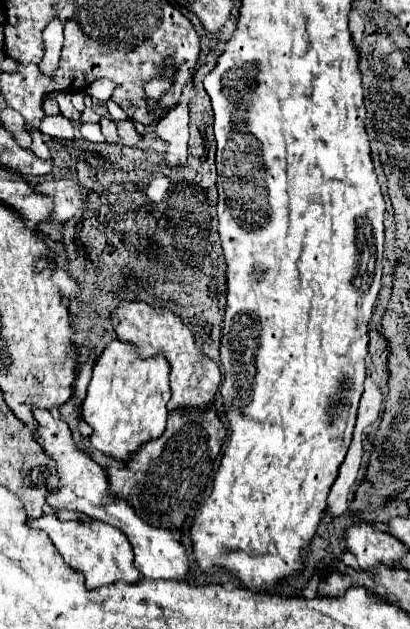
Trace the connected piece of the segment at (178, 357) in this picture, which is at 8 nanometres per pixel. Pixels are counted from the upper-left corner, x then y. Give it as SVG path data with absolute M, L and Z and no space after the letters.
M123 299L117 309L111 311L111 319L115 321L115 333L125 343L135 343L143 357L163 353L171 363L171 401L169 411L177 407L205 407L217 393L221 385L221 369L219 365L207 357L195 341L195 333L183 323L183 319L169 311L153 307L145 301Z

